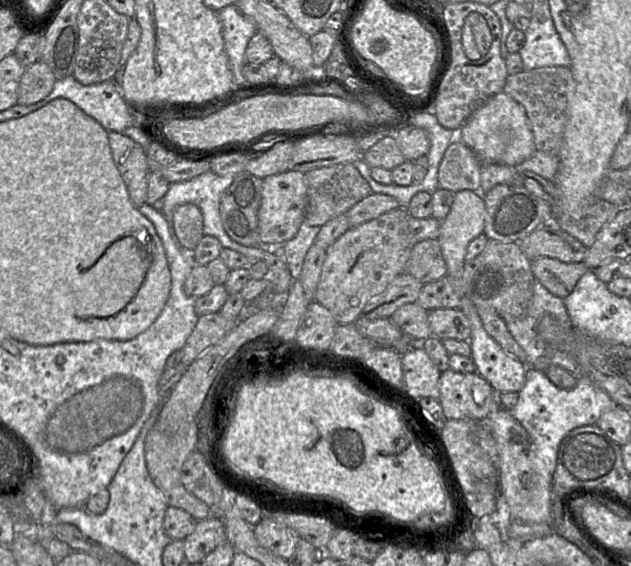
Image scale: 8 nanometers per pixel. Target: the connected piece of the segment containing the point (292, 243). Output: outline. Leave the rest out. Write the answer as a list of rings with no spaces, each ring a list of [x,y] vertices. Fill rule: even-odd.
[[[303,221],[297,234],[291,240],[285,242],[280,247],[275,247],[284,257],[293,280],[299,279],[304,258],[314,243],[320,228],[318,226],[310,226]]]

